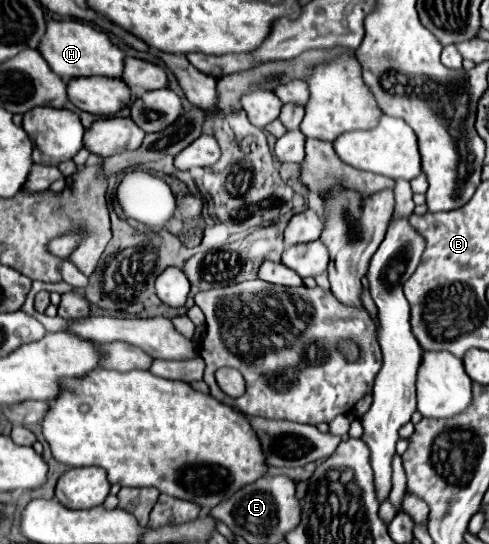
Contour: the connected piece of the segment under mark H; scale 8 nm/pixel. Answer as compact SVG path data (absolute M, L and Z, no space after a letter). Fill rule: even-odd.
M50 20L48 32L44 34L44 46L40 46L40 50L44 52L44 60L48 60L48 66L66 82L82 76L122 78L124 72L124 58L126 58L124 50L114 46L106 32L96 30L80 20L64 20L64 22Z

